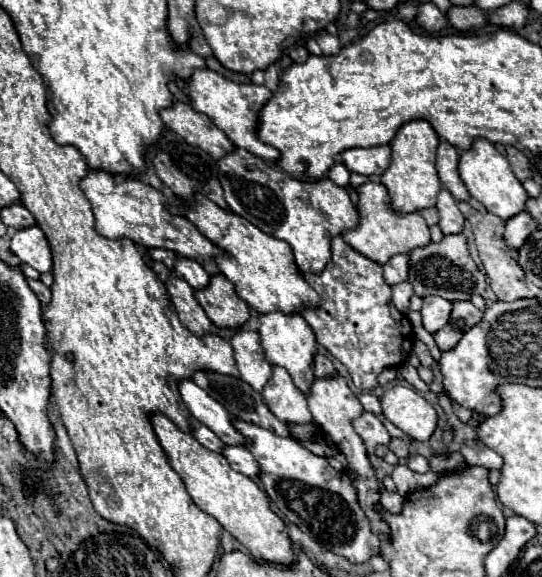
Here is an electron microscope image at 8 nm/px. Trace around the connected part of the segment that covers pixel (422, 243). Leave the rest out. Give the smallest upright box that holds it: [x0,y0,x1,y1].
[342,183,430,265]

